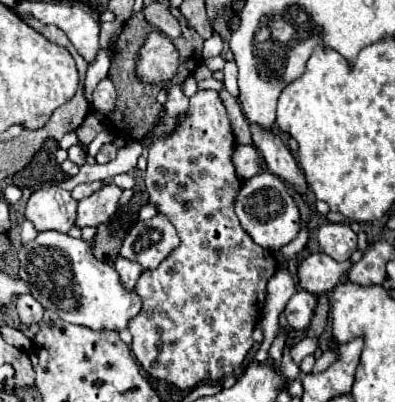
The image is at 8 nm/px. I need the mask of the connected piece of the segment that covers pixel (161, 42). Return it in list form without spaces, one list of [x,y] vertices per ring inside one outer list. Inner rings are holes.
[[[153,31],[141,47],[137,61],[137,77],[147,83],[163,83],[175,77],[179,65],[179,53],[171,39],[159,31]]]

